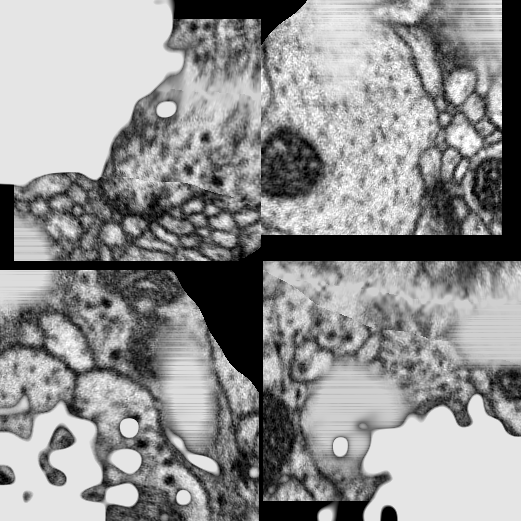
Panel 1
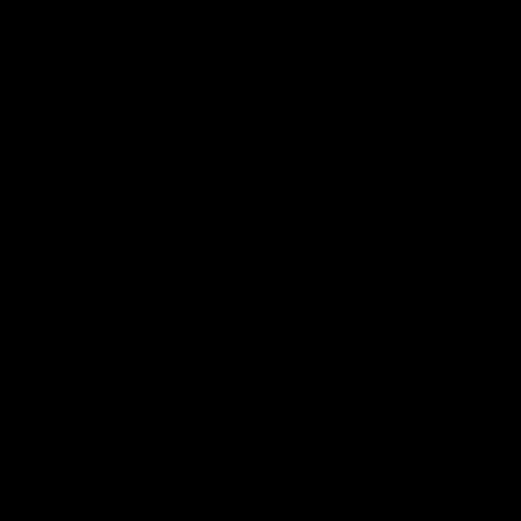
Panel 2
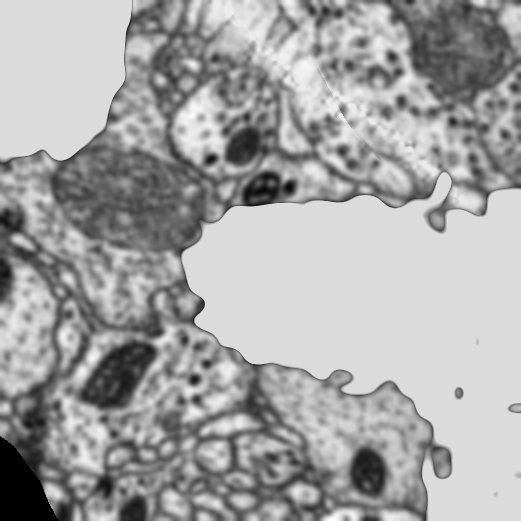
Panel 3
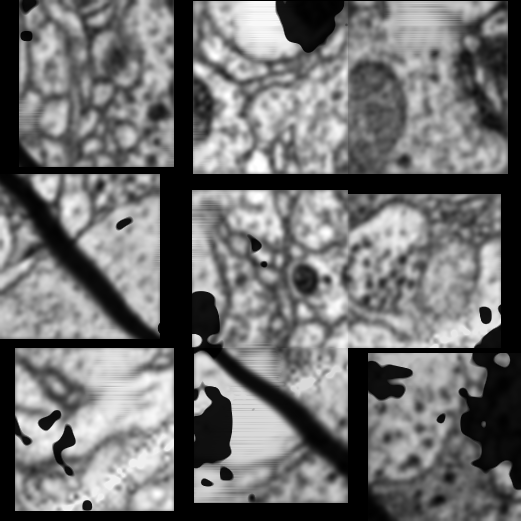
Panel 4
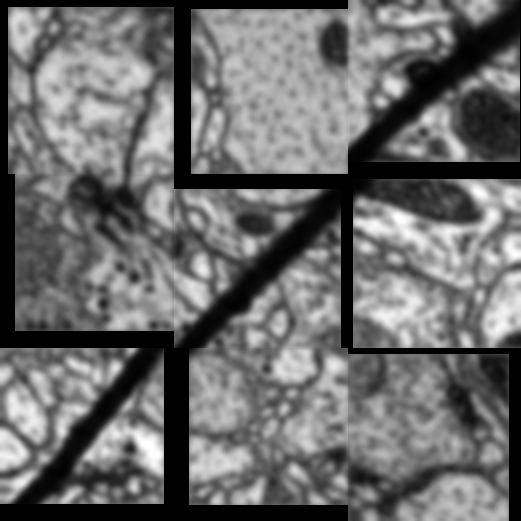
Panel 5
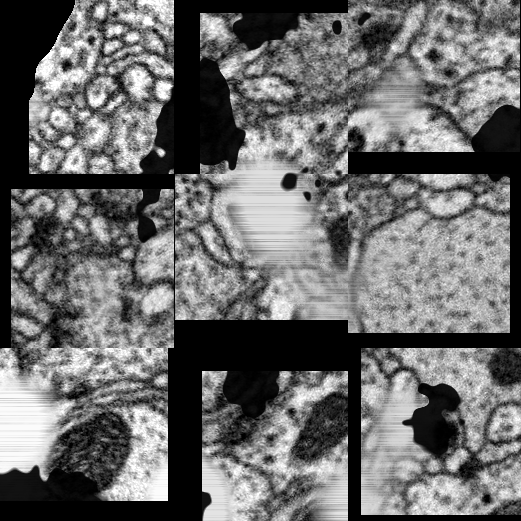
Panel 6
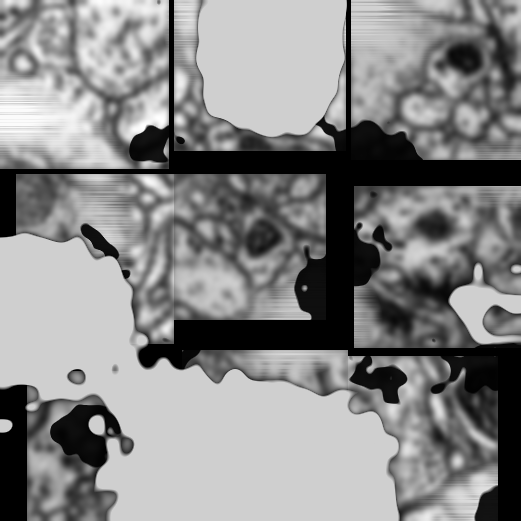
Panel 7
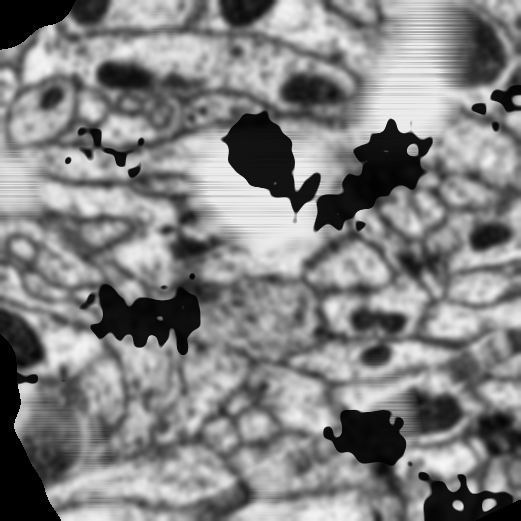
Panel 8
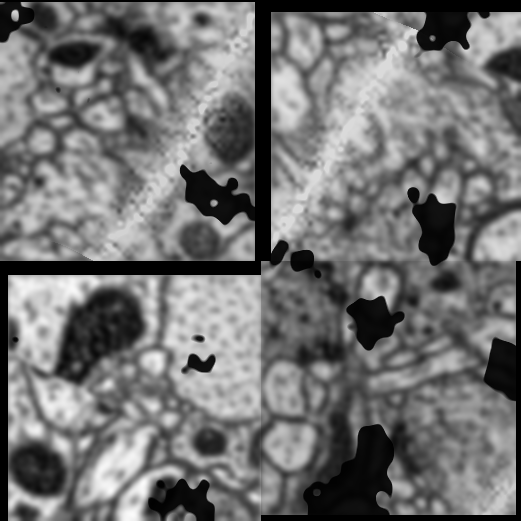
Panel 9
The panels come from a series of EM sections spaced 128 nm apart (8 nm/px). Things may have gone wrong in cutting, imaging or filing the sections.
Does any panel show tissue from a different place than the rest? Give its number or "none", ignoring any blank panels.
8

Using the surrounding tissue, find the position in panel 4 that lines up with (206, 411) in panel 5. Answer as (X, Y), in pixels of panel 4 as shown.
(460, 285)

